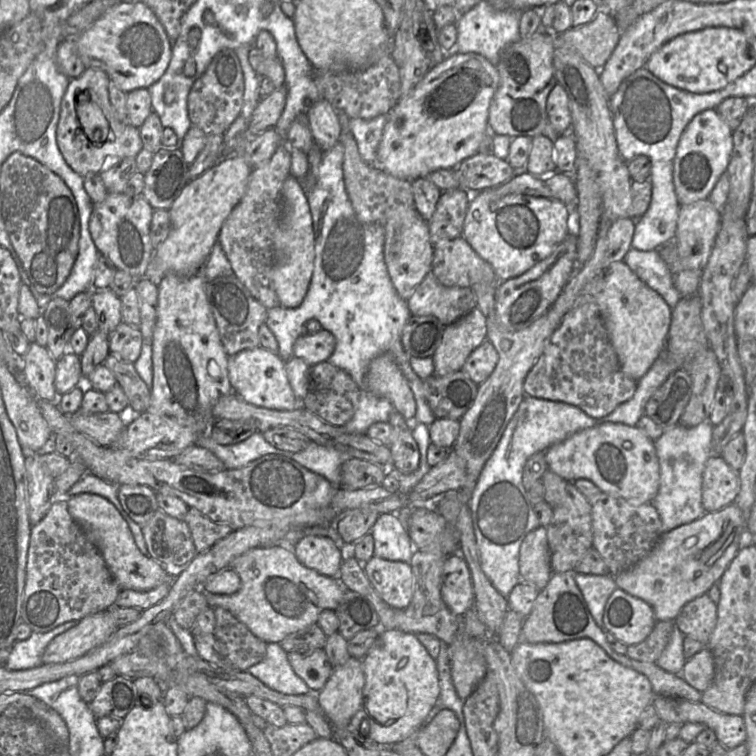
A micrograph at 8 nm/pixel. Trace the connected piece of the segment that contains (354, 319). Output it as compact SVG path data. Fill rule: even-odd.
M339 142L323 152L316 185L306 194L314 231L315 258L305 298L297 308L277 306L269 309L265 323L278 342L278 355L283 361L293 357L293 346L305 333L304 325L309 319L316 319L322 329L331 332L336 345L327 361L349 374L359 387L363 418L379 419L394 410L386 398L364 388L364 377L370 362L384 353L393 357L415 399L416 414L411 431L419 449L420 462L418 468L410 474L403 474L394 467L386 471L399 480L398 492L409 494L431 468L427 463L427 449L431 443L429 426L436 418L426 402L423 380L433 374L434 365L431 357L412 357L409 361L409 356L403 350L401 332L411 314L387 271L383 254L384 226L379 223L364 224L358 220L345 188L343 160L344 148Z

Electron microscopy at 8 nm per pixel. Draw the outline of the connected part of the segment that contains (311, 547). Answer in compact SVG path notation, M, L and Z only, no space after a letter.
M305 536L292 546L292 550L301 564L334 578L338 577L346 556L346 547L340 549L332 538L326 536Z

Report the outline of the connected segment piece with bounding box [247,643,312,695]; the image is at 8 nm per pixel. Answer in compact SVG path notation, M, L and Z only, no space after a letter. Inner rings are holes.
M267 643L265 658L247 671L277 692L287 695L312 693L307 684L293 671L288 653L279 643Z

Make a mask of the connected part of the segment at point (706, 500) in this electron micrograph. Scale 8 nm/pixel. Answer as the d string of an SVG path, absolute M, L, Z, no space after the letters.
M719 454L709 457L702 480L702 505L706 513L735 503L739 492L737 472Z

